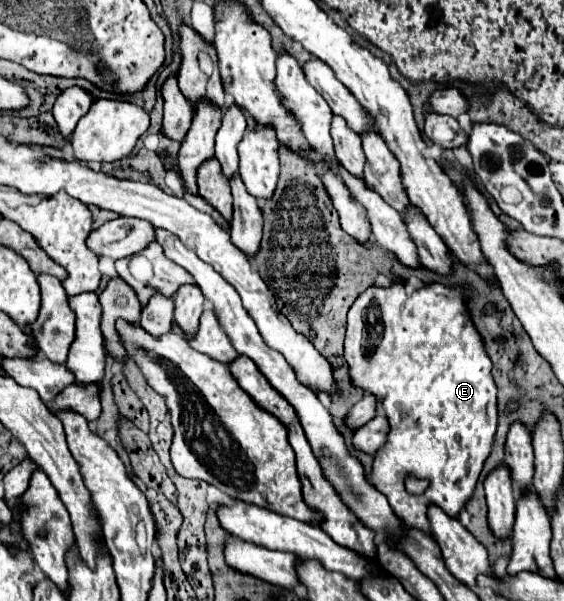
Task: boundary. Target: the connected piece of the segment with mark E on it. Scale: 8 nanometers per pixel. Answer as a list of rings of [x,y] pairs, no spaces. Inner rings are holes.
[[[395,279],[395,285],[387,287],[387,289],[367,289],[365,293],[359,295],[359,299],[353,303],[353,307],[349,309],[347,315],[347,337],[345,337],[345,361],[349,365],[349,379],[355,387],[375,395],[377,399],[377,413],[383,413],[389,421],[389,433],[387,433],[387,441],[383,443],[383,447],[379,449],[379,453],[375,453],[373,459],[373,467],[371,467],[371,475],[369,481],[371,485],[375,485],[375,489],[379,489],[387,499],[389,505],[393,509],[393,513],[403,521],[403,525],[407,529],[419,529],[427,535],[431,535],[431,527],[429,527],[429,519],[427,519],[427,509],[429,505],[437,505],[441,507],[449,517],[459,517],[459,513],[465,509],[465,505],[469,503],[469,499],[473,497],[477,479],[483,471],[483,465],[491,453],[493,447],[493,435],[497,429],[497,389],[491,377],[491,359],[487,357],[485,349],[483,349],[483,341],[477,333],[477,329],[471,323],[471,317],[465,309],[463,303],[463,289],[453,289],[453,287],[445,287],[441,283],[433,283],[429,287],[423,287],[419,291],[415,291],[411,297],[407,297],[405,293],[405,285],[403,281]],[[407,475],[417,477],[417,479],[429,479],[431,485],[423,495],[409,495],[405,491],[405,479]]]

